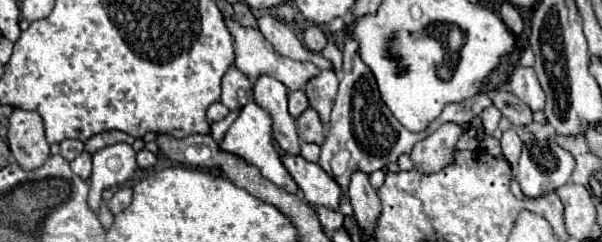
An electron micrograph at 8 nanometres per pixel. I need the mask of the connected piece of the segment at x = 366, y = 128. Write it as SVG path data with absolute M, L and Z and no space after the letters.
M346 36L342 54L344 54L344 66L342 66L340 90L336 96L336 104L334 104L332 118L328 124L328 136L322 144L318 164L332 176L332 170L330 170L332 158L338 152L346 150L350 154L348 168L342 176L334 176L334 180L338 180L338 184L342 184L342 188L348 188L350 176L354 172L372 174L376 170L384 170L390 162L396 162L400 154L410 154L414 144L420 142L426 134L406 132L406 128L402 128L402 124L398 124L398 120L392 116L392 112L382 102L376 80L374 80L370 68L366 68L366 64L362 64L362 60L358 56L358 44L354 44L354 40L350 40L350 36Z

